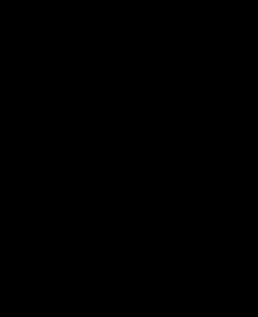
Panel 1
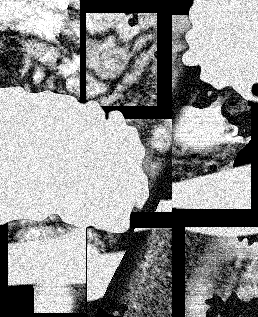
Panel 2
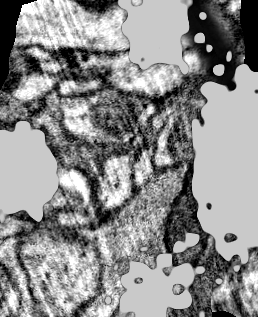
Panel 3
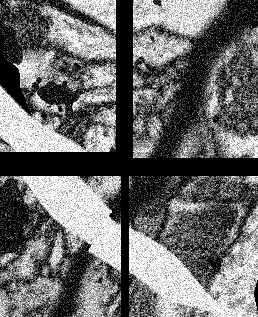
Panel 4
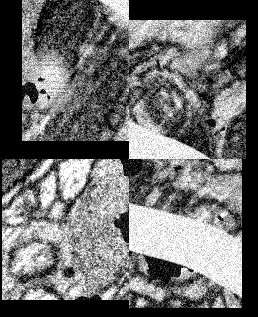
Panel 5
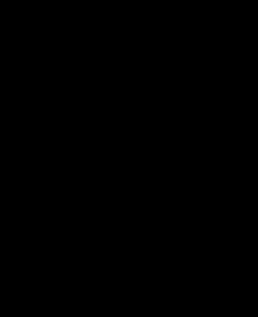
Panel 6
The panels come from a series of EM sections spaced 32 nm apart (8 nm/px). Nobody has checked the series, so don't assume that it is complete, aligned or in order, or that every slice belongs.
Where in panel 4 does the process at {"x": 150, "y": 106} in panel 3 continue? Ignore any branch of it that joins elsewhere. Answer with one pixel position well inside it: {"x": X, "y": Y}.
{"x": 100, "y": 76}

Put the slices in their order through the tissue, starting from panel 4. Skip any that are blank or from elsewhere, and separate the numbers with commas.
4, 5, 2, 3

